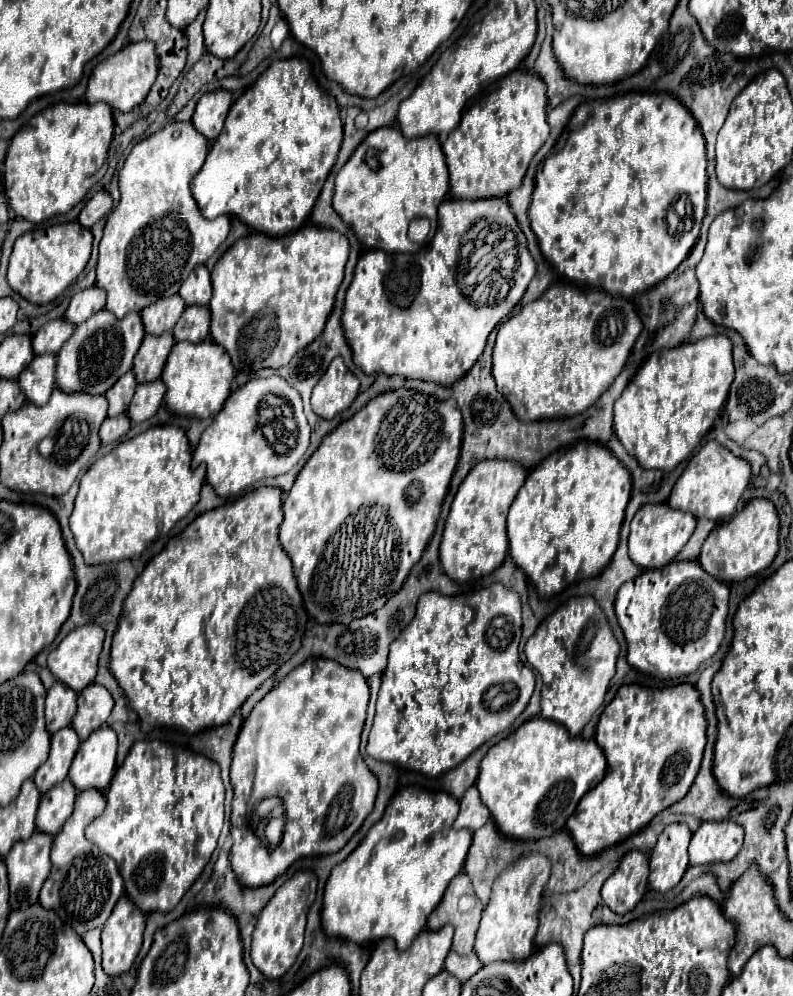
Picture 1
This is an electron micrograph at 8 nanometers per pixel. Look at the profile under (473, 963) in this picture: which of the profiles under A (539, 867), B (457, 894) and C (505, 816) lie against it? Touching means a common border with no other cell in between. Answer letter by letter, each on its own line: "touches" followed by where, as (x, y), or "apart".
A: touches (478, 958)
B: touches (460, 953)
C: apart

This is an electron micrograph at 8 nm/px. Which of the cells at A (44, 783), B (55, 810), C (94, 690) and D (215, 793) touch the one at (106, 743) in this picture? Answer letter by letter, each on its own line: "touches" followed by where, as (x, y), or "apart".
A: touches (73, 758)
B: touches (72, 783)
C: touches (93, 731)
D: touches (110, 781)

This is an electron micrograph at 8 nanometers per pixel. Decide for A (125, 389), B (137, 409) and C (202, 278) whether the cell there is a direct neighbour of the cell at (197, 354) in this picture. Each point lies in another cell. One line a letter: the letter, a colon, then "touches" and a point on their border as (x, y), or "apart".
A: apart
B: touches (165, 390)
C: apart

